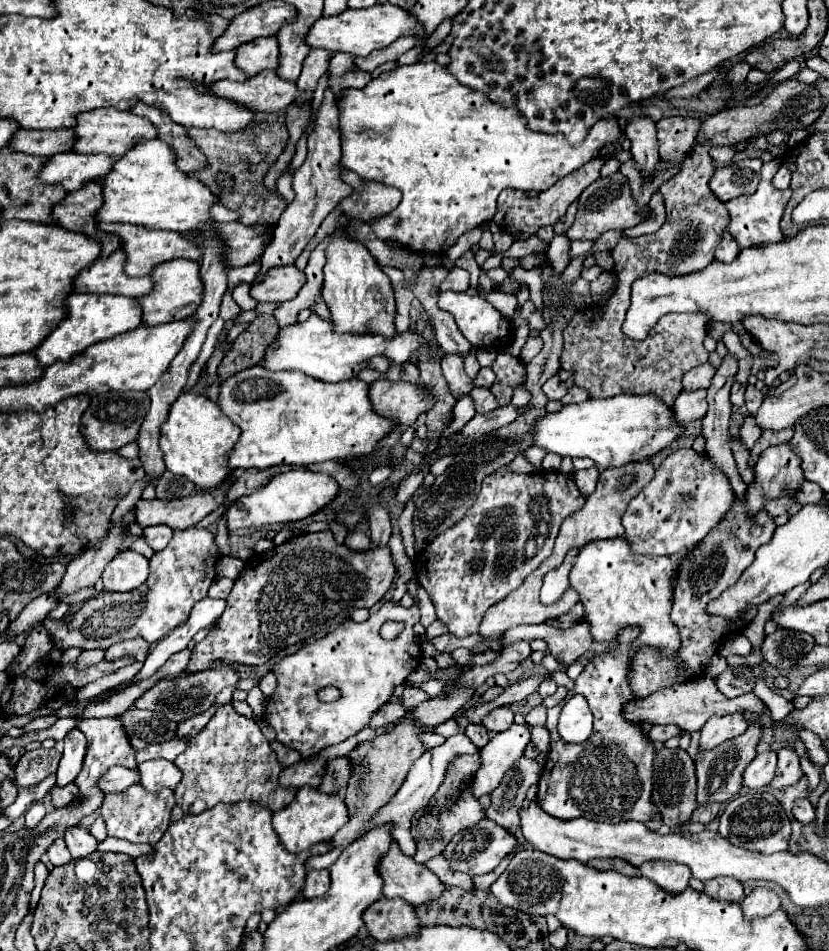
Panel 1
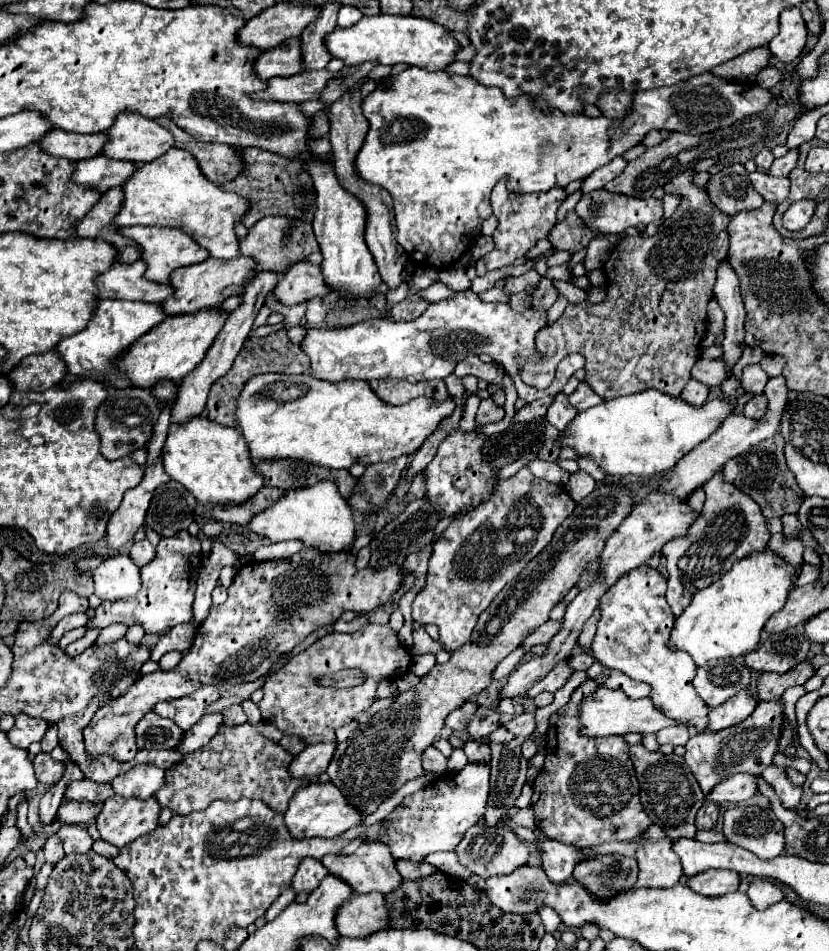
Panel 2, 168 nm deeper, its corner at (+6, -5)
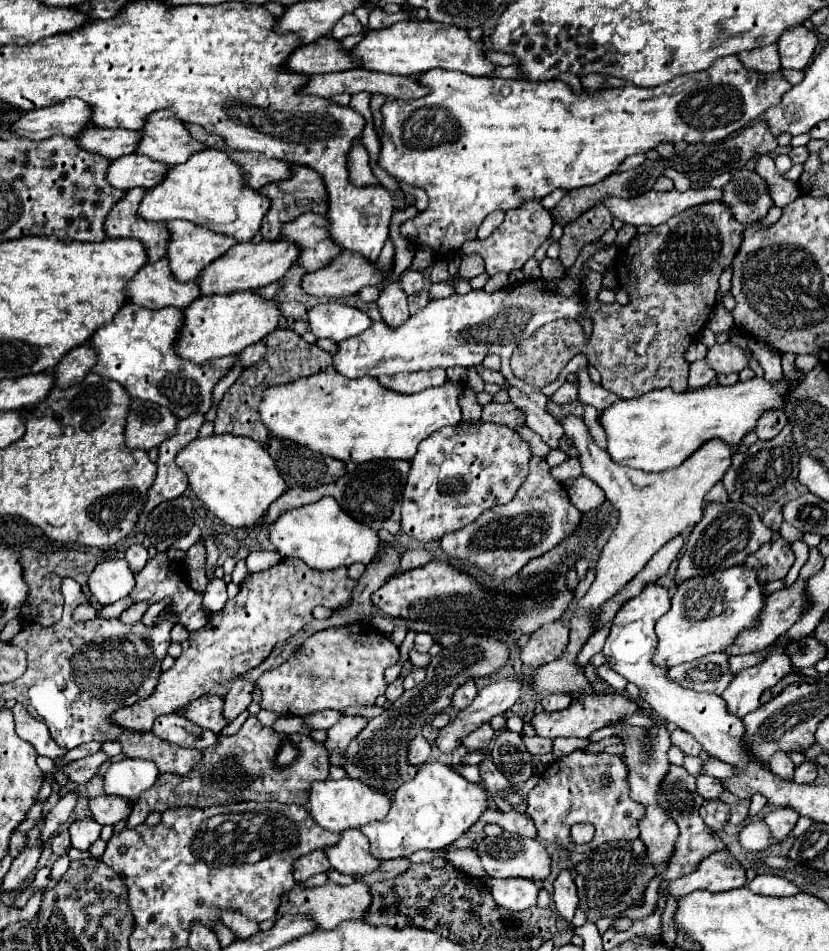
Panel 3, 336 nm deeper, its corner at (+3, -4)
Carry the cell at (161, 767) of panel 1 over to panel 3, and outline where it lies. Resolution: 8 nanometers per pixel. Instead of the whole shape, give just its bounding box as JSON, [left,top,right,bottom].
[105,759,159,801]

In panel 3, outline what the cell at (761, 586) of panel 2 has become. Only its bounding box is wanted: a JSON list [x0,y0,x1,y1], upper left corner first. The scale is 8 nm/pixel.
[653,565,767,667]

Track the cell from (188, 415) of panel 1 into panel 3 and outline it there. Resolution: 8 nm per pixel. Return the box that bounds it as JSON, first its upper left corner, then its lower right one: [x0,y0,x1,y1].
[177,433,287,527]

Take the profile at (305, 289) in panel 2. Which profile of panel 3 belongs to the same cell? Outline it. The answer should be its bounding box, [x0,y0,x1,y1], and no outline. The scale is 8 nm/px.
[301,251,381,297]

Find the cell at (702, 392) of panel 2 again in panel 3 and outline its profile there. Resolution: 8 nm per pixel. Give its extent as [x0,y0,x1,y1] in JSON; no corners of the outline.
[689,359,717,389]

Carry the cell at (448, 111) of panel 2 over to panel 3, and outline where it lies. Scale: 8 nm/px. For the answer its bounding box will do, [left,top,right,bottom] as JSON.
[377,55,791,257]

